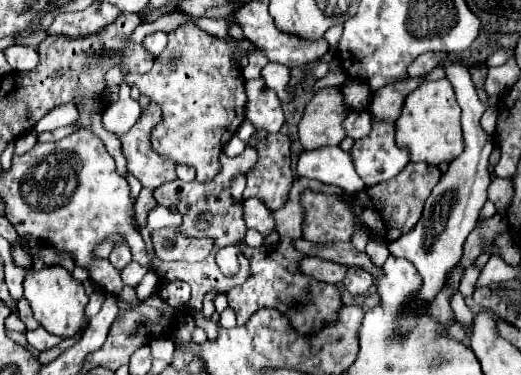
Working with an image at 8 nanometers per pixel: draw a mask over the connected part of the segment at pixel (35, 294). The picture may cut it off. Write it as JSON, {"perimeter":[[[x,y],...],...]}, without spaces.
{"perimeter":[[[51,266],[43,268],[39,272],[29,272],[25,278],[25,298],[29,300],[35,320],[51,334],[61,336],[61,338],[73,338],[81,332],[85,332],[89,318],[85,316],[85,306],[89,302],[81,282],[77,282],[65,268],[61,266]]]}

